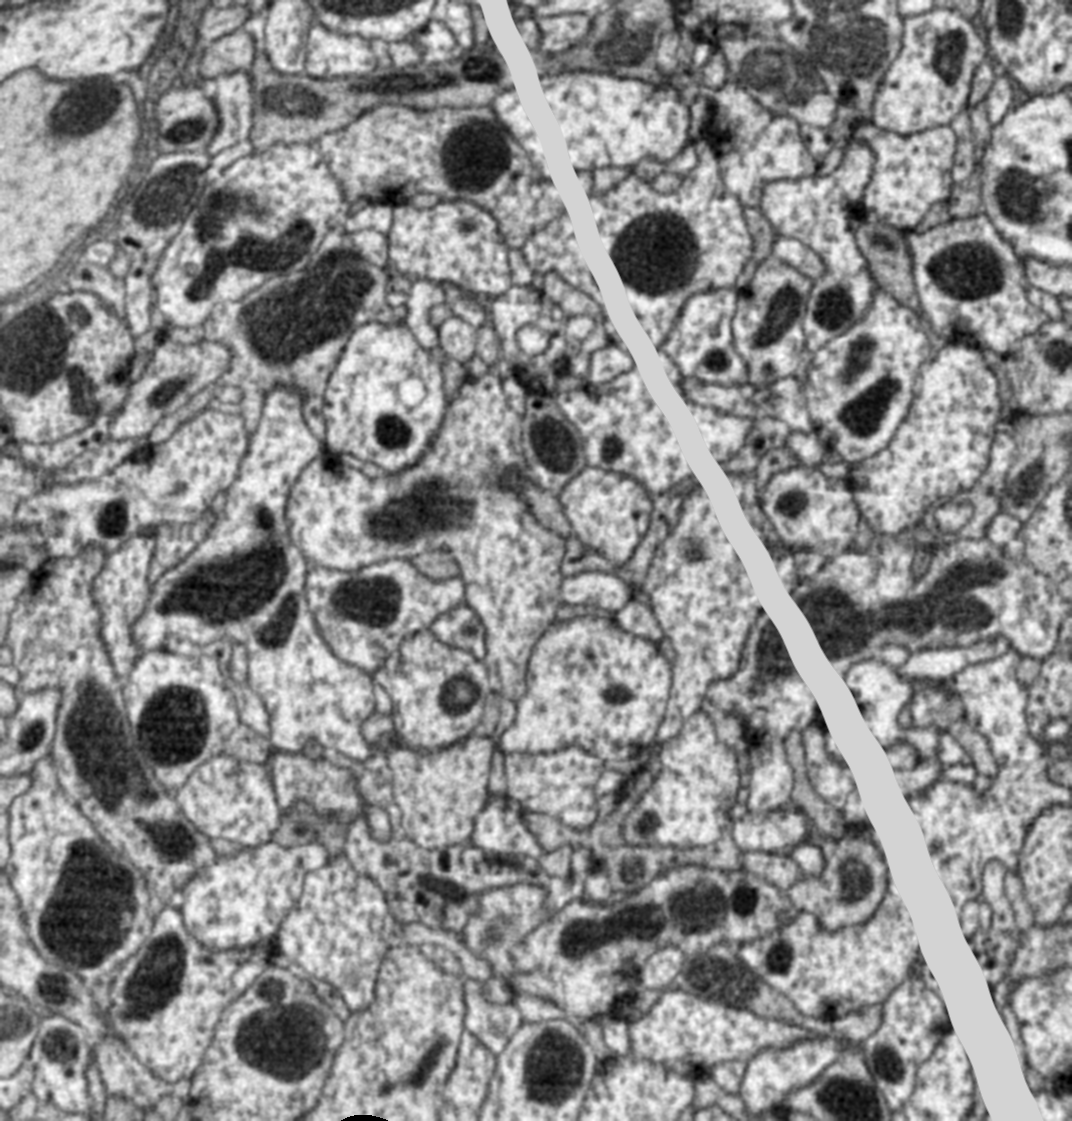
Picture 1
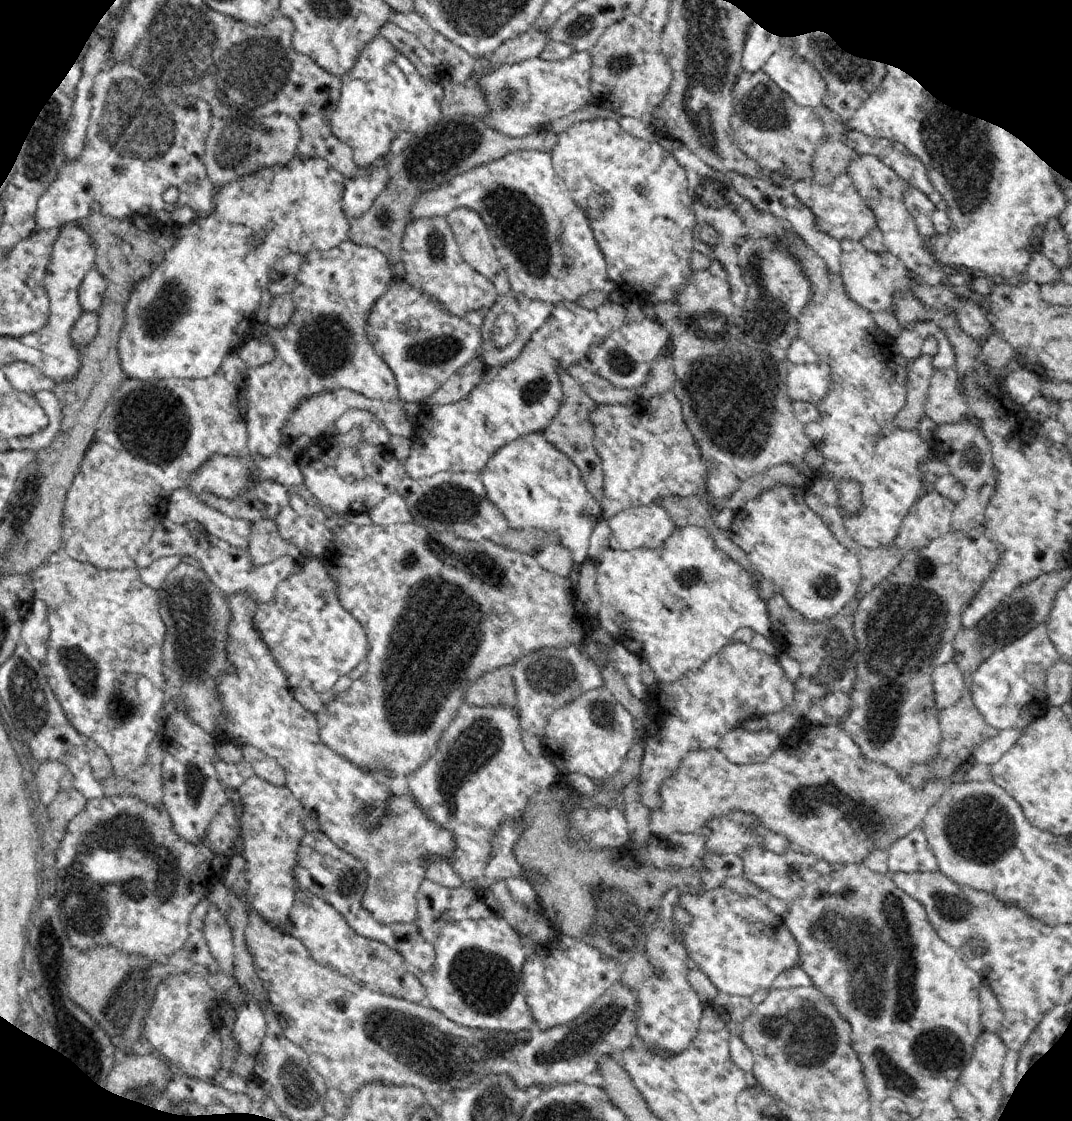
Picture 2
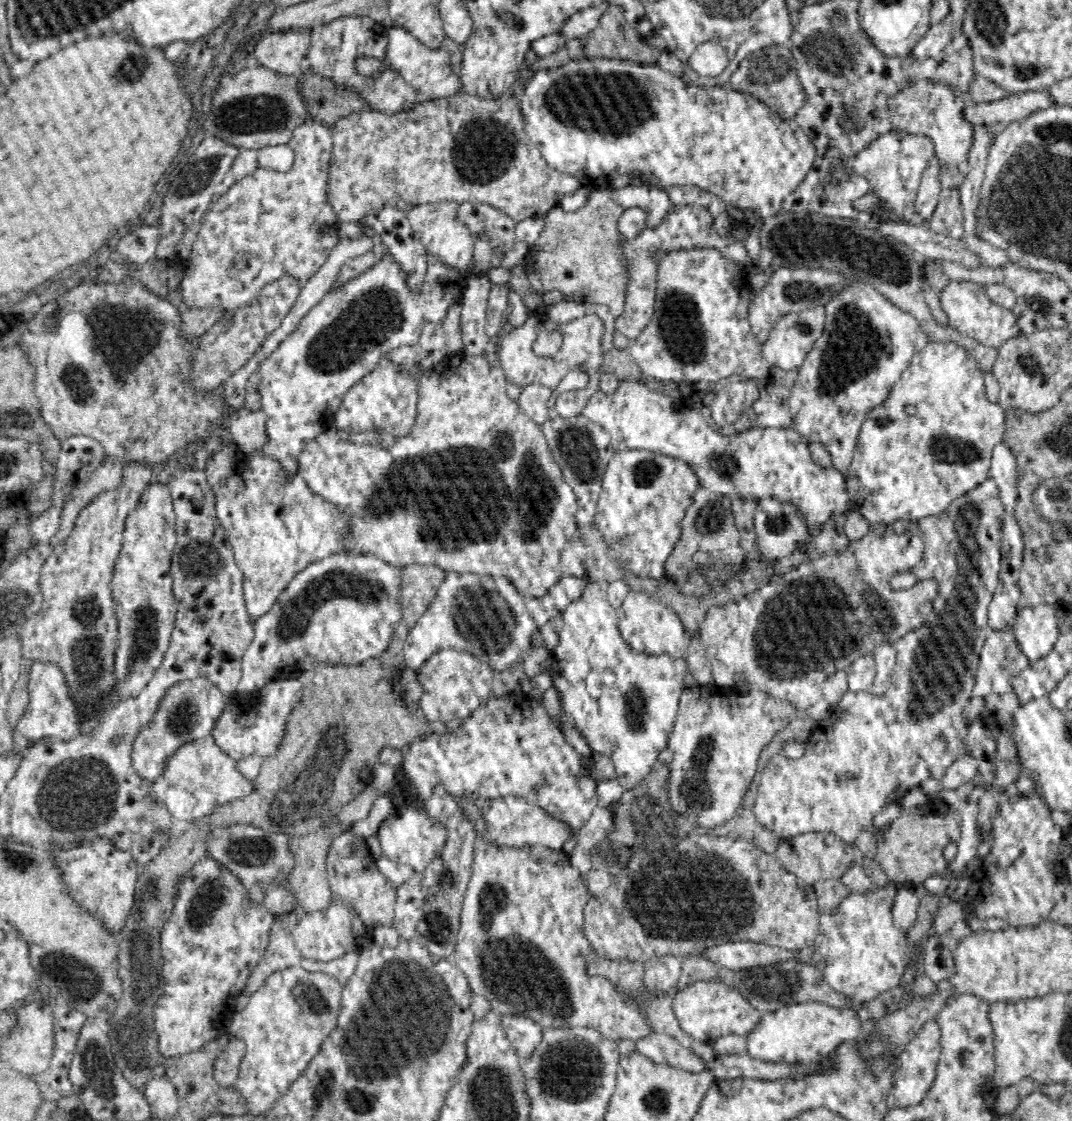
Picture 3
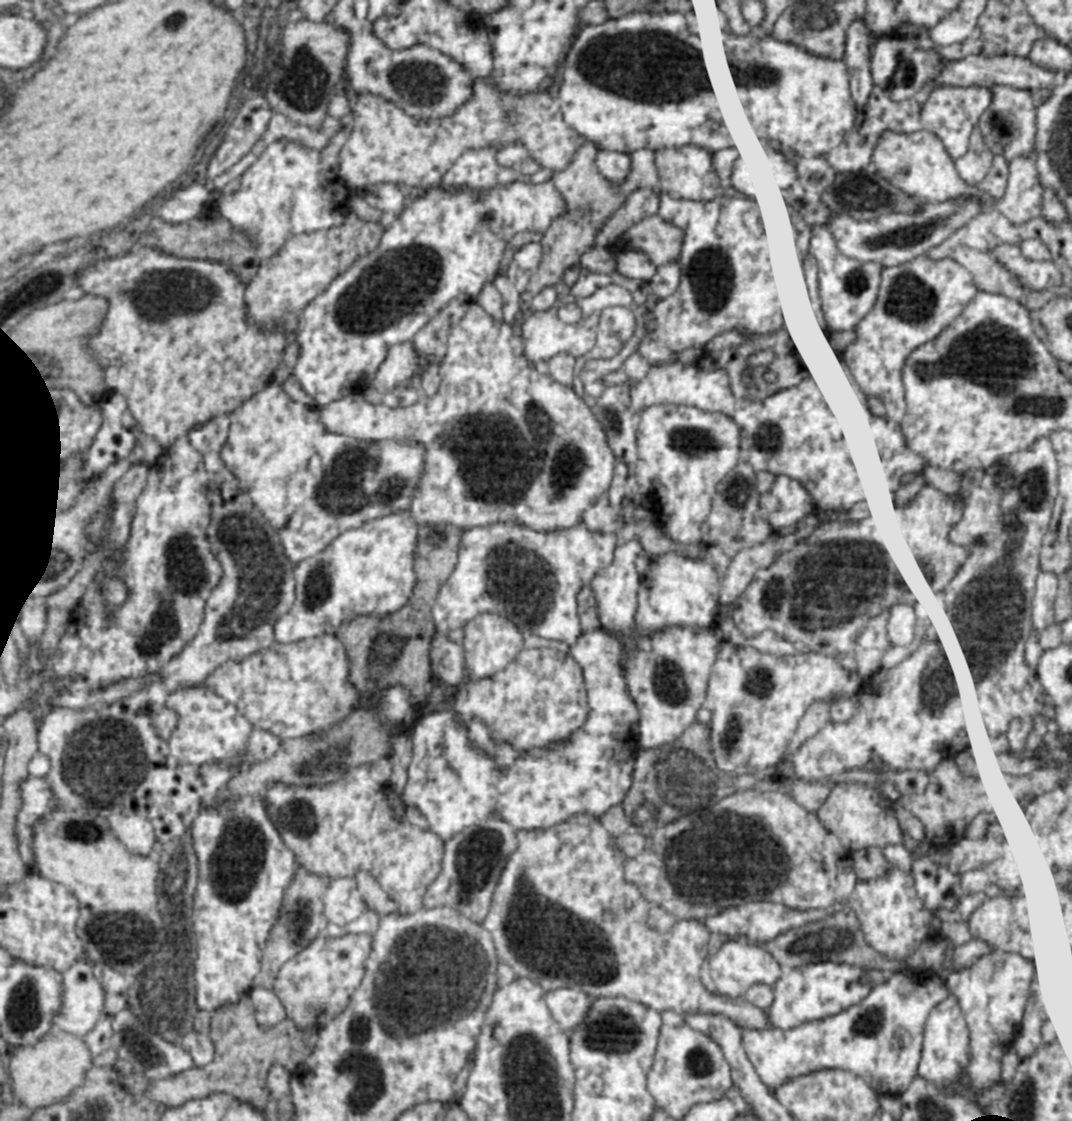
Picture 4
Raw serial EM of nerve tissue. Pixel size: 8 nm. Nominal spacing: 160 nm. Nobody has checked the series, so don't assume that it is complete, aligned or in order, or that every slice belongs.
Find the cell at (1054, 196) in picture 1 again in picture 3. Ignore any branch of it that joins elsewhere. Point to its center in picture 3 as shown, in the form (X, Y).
(1041, 192)

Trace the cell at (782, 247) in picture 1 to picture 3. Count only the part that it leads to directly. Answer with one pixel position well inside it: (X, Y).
(867, 343)

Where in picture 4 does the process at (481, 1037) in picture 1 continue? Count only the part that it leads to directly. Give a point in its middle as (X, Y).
(568, 1005)

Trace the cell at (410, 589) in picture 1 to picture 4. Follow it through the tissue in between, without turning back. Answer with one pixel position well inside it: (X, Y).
(368, 572)

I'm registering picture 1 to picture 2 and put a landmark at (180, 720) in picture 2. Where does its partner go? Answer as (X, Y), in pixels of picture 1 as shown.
(239, 330)

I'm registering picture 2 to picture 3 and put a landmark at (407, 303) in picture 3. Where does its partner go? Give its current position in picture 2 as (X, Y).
(244, 570)

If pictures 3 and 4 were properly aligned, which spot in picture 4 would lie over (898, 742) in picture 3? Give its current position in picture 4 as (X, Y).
(933, 703)

